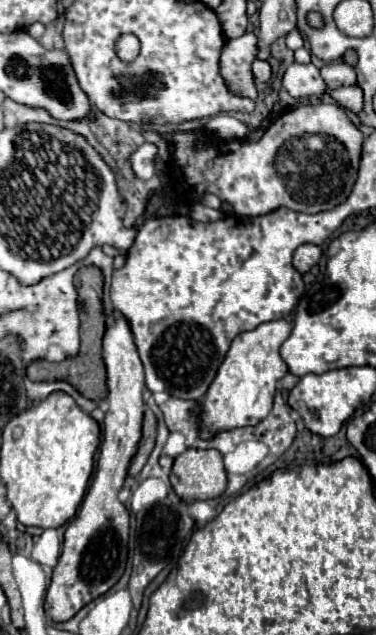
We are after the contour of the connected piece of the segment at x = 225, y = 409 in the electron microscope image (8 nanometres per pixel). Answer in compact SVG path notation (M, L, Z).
M285 319L269 321L253 331L237 335L217 369L213 383L209 385L205 399L199 405L199 437L213 439L221 431L231 431L237 427L257 425L263 421L271 407L277 381L287 373L287 365L279 355L279 347L289 337L291 325Z

